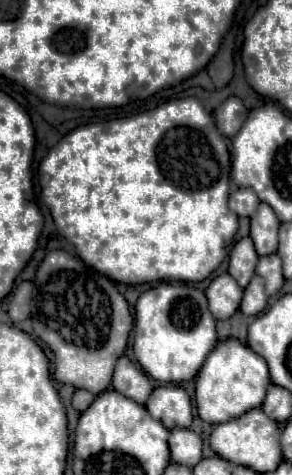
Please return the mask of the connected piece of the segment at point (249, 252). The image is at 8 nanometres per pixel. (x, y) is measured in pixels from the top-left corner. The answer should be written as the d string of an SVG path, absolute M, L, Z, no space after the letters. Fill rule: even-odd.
M242 237L230 251L228 273L238 281L238 285L246 287L254 275L254 267L258 261L258 253L250 237Z

